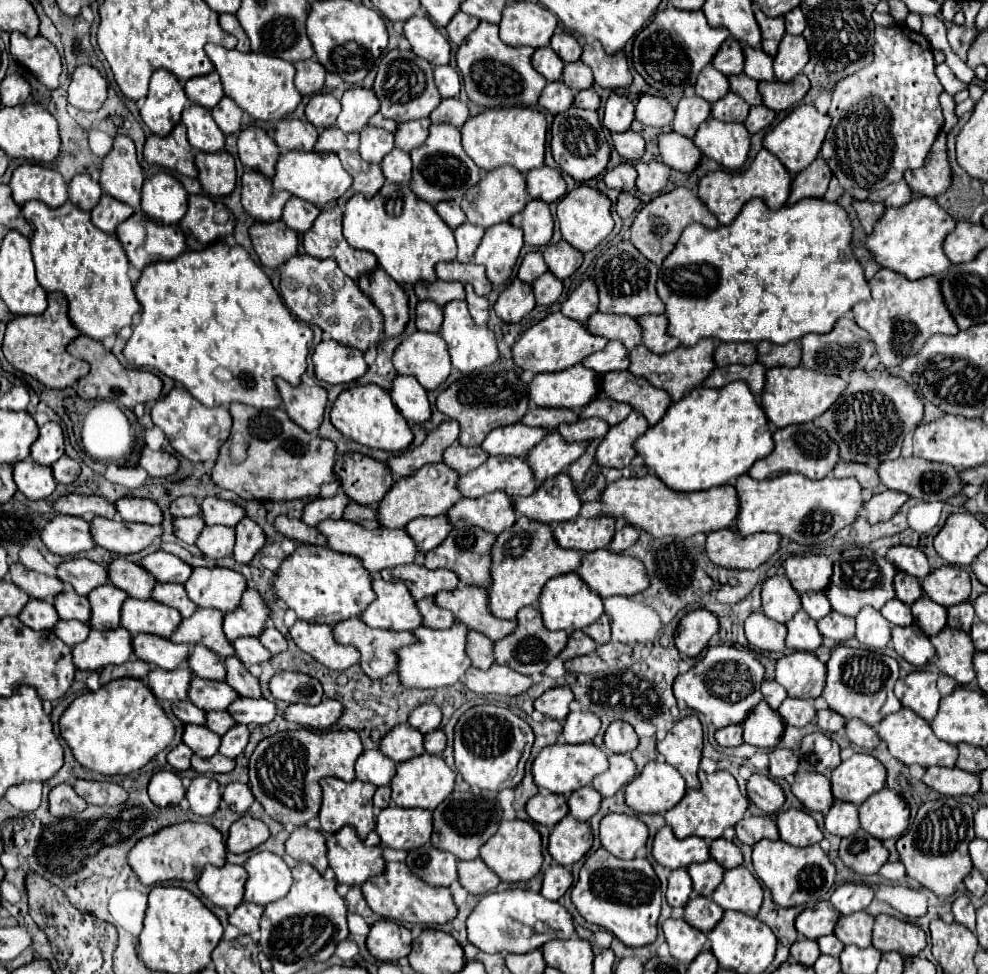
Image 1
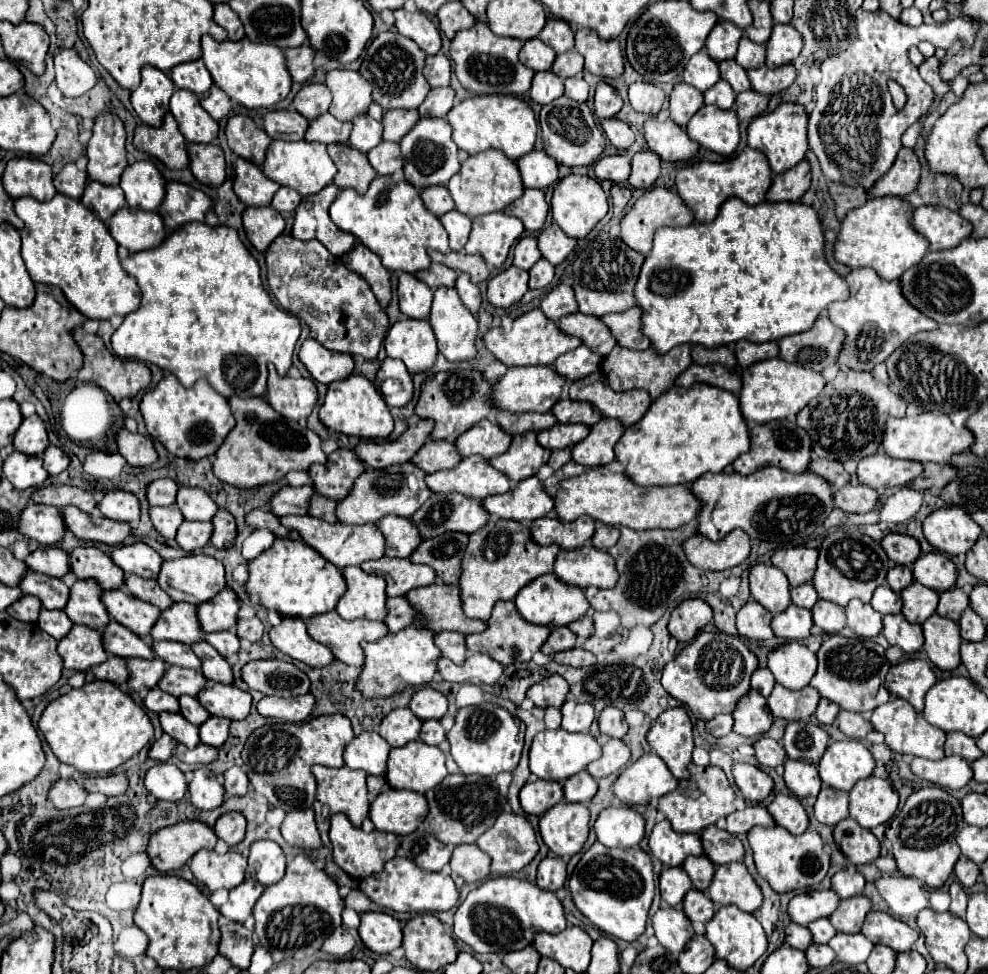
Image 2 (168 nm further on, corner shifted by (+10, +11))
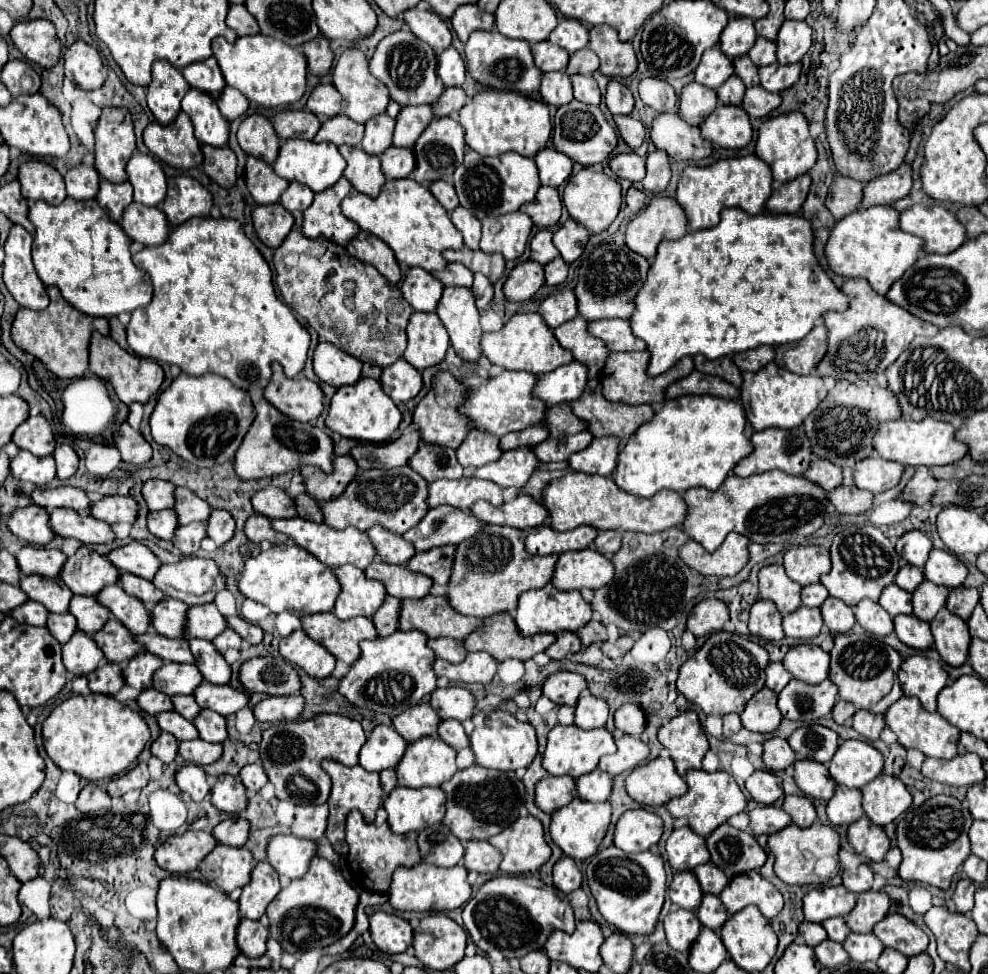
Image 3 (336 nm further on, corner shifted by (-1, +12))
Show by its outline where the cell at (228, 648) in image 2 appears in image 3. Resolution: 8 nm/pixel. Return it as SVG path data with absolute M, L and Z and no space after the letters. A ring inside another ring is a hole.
M224 629L214 641L214 647L216 647L216 651L220 651L220 653L224 653L226 649L240 649L240 643L242 643L242 639L240 639L240 635L236 635L232 629Z

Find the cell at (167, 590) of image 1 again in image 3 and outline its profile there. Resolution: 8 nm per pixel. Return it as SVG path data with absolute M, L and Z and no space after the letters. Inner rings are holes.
M122 573L122 575L118 577L118 583L120 583L120 587L122 587L128 595L140 599L148 609L150 609L152 605L156 605L158 601L164 599L164 593L162 593L160 589L156 589L156 587L152 585L152 581L140 579L140 577L136 577L136 575Z

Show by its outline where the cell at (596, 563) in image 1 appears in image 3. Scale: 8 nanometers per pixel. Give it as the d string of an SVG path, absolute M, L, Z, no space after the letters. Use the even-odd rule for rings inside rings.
M596 549L566 551L558 557L552 585L558 591L600 589L612 581L612 575L612 561L600 555Z

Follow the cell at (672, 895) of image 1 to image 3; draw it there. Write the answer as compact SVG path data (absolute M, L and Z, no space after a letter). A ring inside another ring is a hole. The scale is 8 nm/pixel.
M680 871L672 879L672 883L668 887L668 895L674 905L688 909L688 911L696 911L702 903L704 891L692 871Z

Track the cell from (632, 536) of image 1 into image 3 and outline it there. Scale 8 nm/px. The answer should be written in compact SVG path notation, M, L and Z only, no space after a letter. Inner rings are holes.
M598 531L594 547L604 557L612 557L620 549L620 541L622 541L622 531Z

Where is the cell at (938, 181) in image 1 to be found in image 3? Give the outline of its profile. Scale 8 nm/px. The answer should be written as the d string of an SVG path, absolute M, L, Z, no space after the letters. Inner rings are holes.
M900 165L888 175L878 175L864 185L864 203L862 207L874 205L892 205L898 199L906 197L912 189L912 171L910 165Z

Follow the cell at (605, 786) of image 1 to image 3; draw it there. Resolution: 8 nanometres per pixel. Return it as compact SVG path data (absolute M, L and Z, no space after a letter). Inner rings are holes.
M622 735L620 739L616 739L616 745L618 745L618 751L614 755L606 755L600 759L600 769L610 775L632 771L648 757L648 745L638 737Z

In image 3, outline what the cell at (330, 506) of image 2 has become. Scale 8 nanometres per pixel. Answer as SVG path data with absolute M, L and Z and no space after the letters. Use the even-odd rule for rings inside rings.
M302 493L302 495L294 497L294 505L296 505L296 513L298 513L298 517L308 519L308 521L316 521L316 523L322 521L322 513L320 513L318 501L312 499L310 495Z

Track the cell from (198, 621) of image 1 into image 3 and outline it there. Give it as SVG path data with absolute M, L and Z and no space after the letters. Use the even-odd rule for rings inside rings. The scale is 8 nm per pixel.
M162 599L150 609L150 623L152 627L164 637L182 637L186 625L186 611L188 605L176 599Z

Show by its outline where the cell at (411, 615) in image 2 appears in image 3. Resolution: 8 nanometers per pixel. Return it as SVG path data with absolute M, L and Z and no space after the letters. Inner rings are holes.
M386 597L382 607L378 607L376 615L370 617L378 637L392 635L398 629L398 613L400 613L400 601L394 597Z

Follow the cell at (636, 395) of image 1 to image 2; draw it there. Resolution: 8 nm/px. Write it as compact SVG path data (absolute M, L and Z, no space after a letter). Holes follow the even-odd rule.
M593 372L577 382L571 382L569 396L573 400L595 404L605 418L617 418L623 426L637 424L651 406L649 392L641 392L637 388L633 392L613 392L613 388L605 384L605 376L601 376L601 372Z

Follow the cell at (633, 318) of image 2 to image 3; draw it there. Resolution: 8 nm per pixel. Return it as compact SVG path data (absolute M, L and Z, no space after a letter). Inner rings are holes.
M604 319L588 323L590 335L604 341L610 351L644 351L646 345L632 335L628 321L622 319Z

